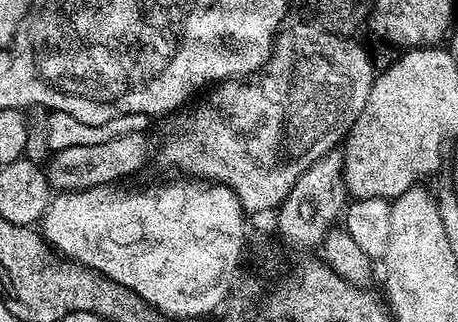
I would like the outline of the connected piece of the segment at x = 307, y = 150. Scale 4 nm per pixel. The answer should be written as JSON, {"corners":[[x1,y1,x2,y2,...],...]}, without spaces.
{"corners":[[311,21,311,23,293,23,284,26,279,34,276,35,271,49,271,57,260,71,255,71,246,77,224,79,214,89,208,90,206,92,206,95,208,94,207,100,192,113,191,124,171,143,171,159,183,170,180,172,199,179,209,179,212,183,223,183,229,189,233,189,233,193,241,201,244,212,247,213,251,213,251,211,267,211,270,207,271,210,278,208,289,193,289,189,297,181,297,177,313,161,334,150,340,144,340,141,351,130,351,126,357,121,361,109,365,109,365,101,369,101,369,89,373,89,373,81,377,74,377,67,371,64,371,59,367,56,366,49,361,44,354,43,356,41,354,38,329,33,315,21]]}

